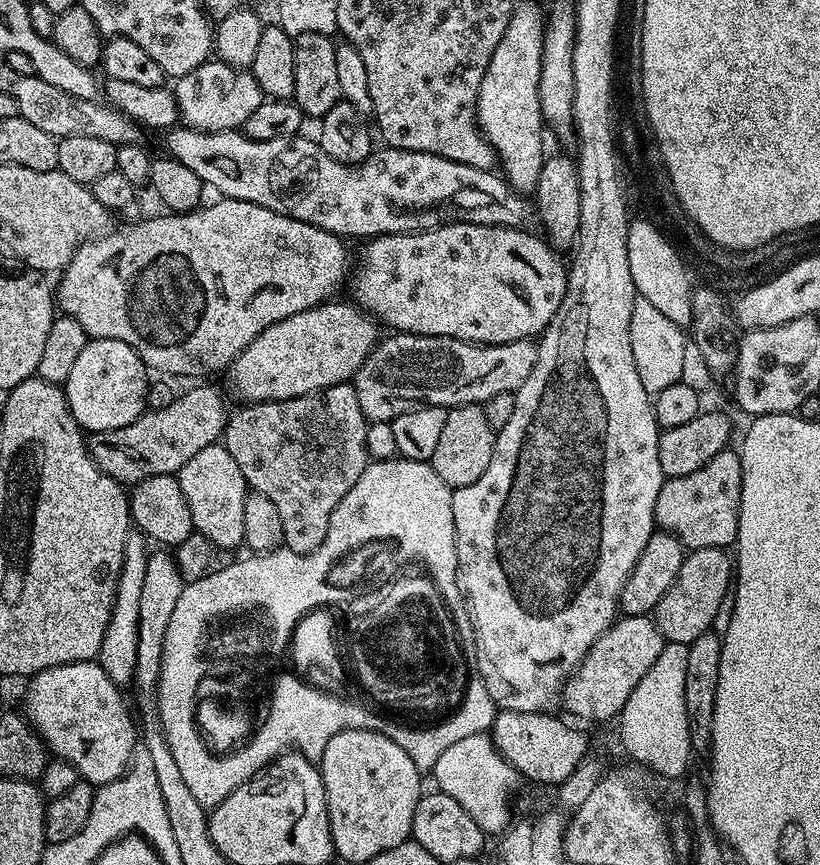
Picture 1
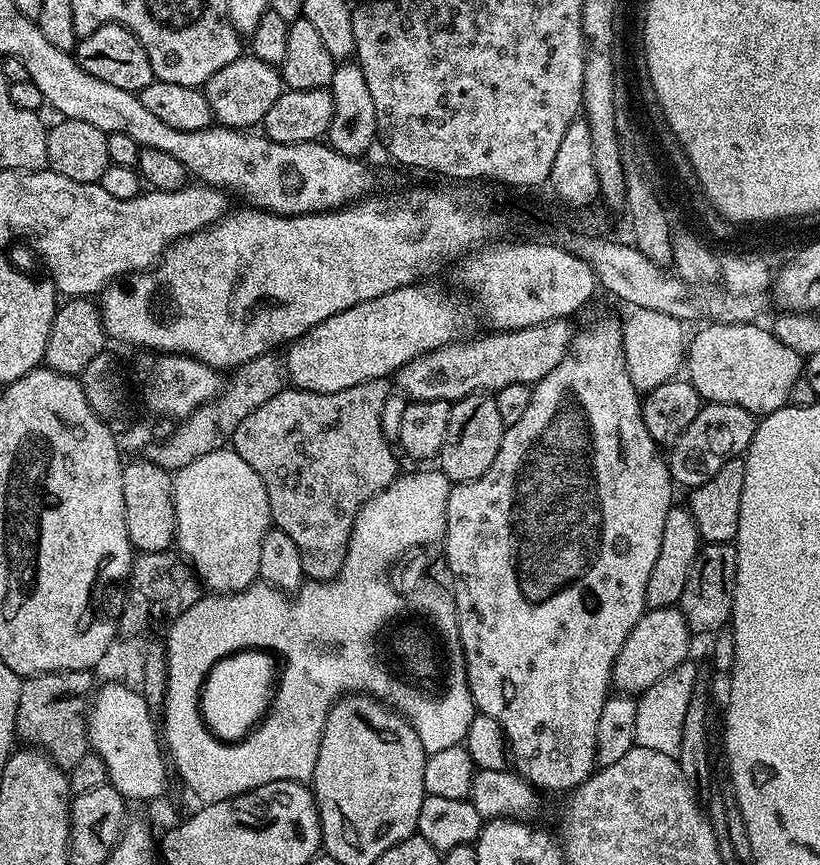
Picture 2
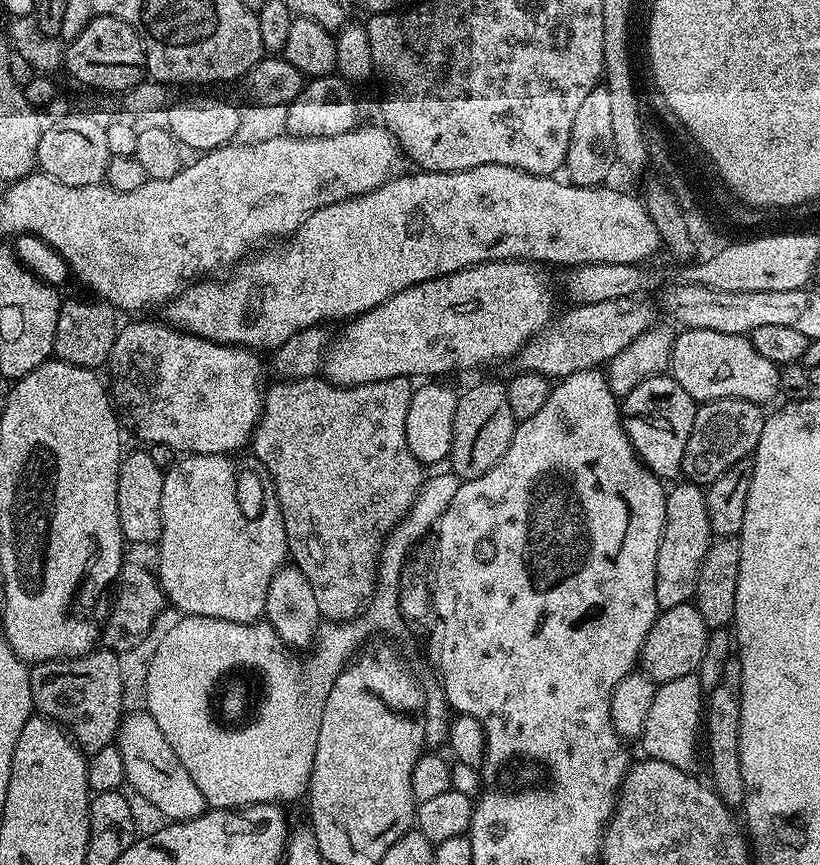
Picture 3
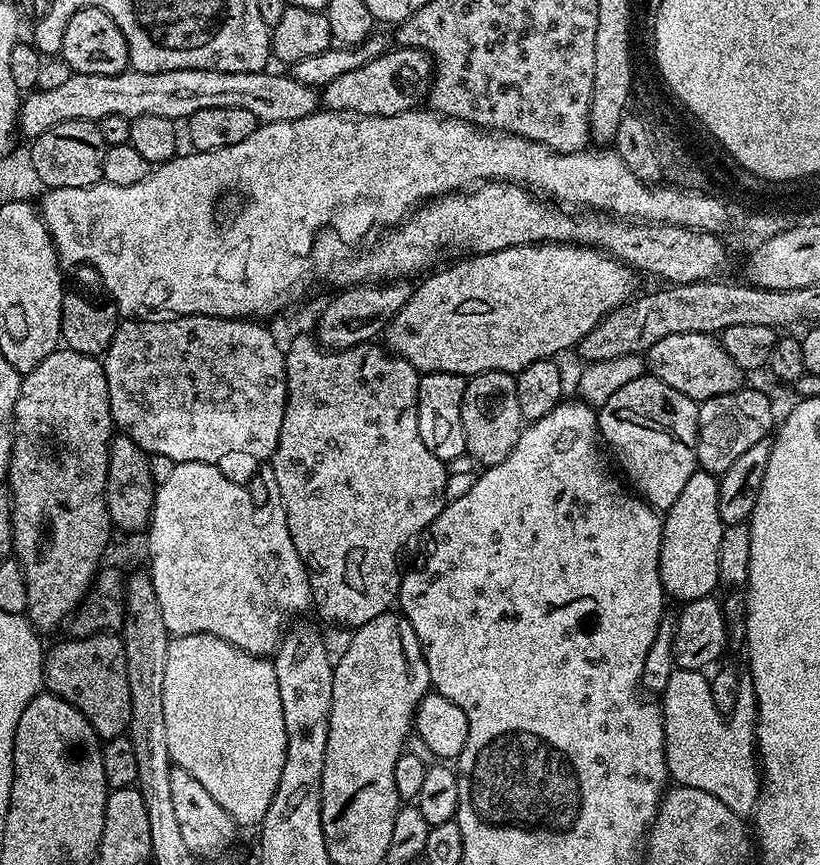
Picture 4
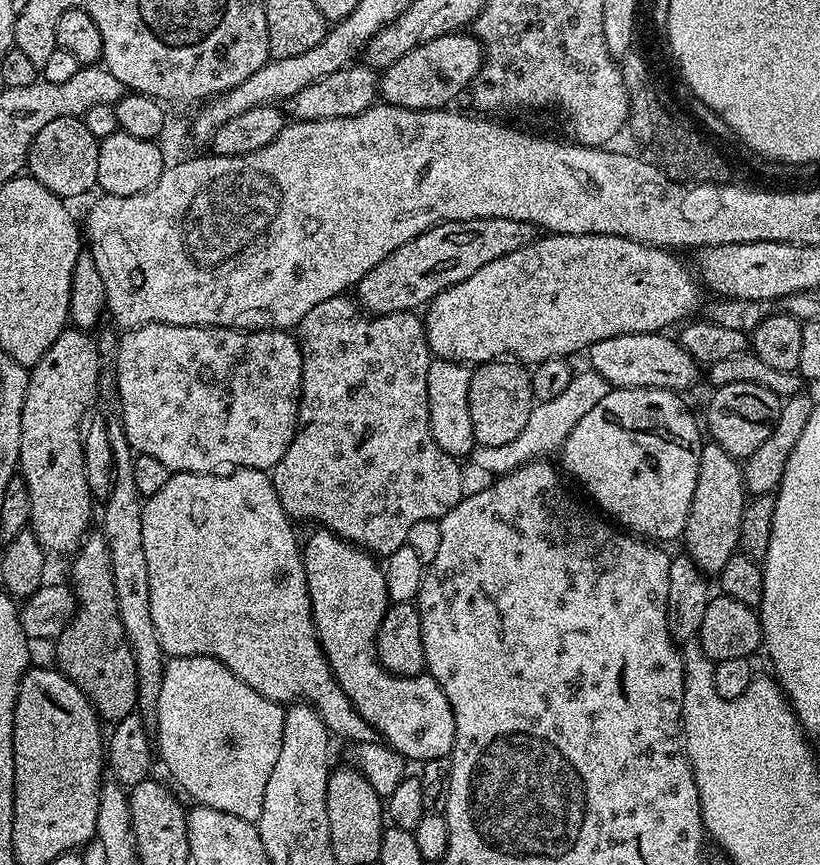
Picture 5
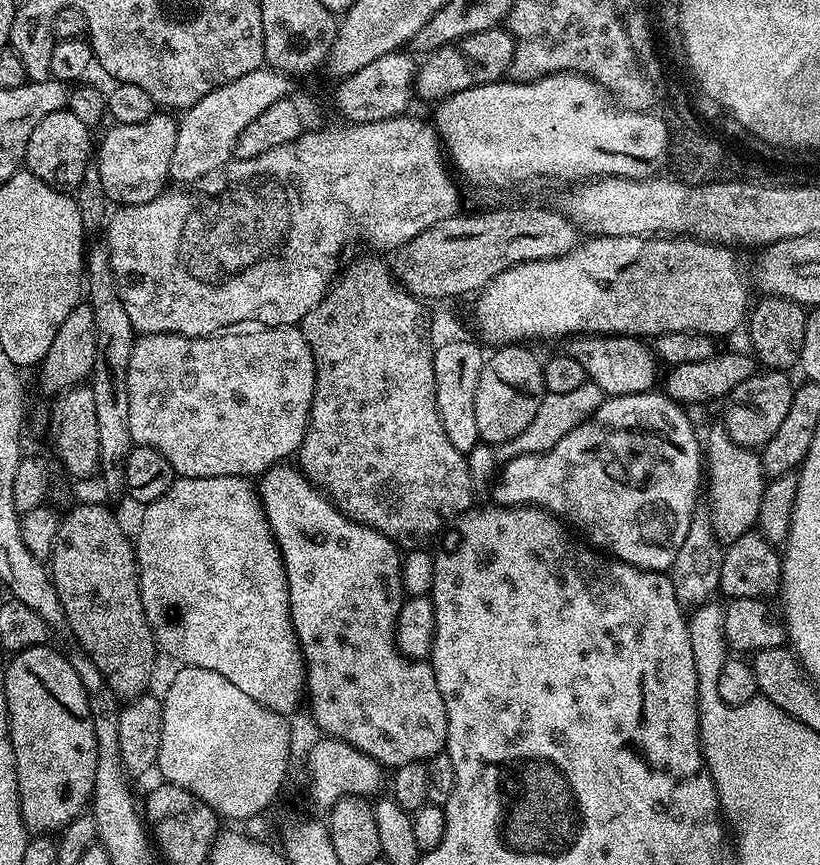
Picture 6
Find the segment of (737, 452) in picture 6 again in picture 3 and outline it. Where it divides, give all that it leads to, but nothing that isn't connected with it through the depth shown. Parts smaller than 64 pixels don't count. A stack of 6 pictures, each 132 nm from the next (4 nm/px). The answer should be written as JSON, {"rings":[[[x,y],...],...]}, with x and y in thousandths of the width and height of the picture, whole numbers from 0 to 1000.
{"rings":[[[833,557],[812,569],[812,603],[807,627],[802,631],[800,655],[801,704],[821,703],[840,697],[849,688],[851,664],[861,645],[861,636],[868,629],[871,616],[863,598],[863,576],[855,561]]]}

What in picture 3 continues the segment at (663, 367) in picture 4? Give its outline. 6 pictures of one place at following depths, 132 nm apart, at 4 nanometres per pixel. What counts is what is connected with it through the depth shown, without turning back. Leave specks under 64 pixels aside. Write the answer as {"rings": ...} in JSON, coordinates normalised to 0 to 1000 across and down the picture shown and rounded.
{"rings":[[[840,379],[830,383],[820,394],[820,418],[817,434],[820,438],[832,446],[841,455],[841,460],[850,465],[866,462],[883,462],[890,460],[905,460],[928,469],[935,468],[935,462],[941,462],[951,453],[951,425],[939,414],[929,414],[924,405],[920,405],[916,392],[911,387],[896,388],[895,386],[880,386],[871,382],[851,382]]]}

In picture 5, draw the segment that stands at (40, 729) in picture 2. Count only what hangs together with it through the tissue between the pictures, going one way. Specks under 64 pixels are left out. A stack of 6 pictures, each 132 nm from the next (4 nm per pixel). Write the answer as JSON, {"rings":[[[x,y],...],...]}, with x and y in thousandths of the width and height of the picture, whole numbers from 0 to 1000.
{"rings":[[[104,618],[102,628],[87,644],[87,679],[93,686],[93,708],[88,718],[66,741],[72,776],[107,805],[118,828],[127,835],[140,835],[167,822],[168,779],[163,756],[156,746],[149,719],[144,714],[144,696],[139,687],[139,664],[132,625],[126,618]]]}

